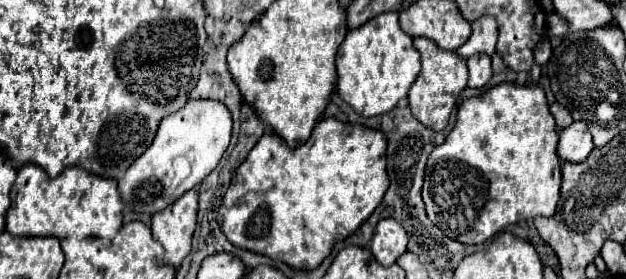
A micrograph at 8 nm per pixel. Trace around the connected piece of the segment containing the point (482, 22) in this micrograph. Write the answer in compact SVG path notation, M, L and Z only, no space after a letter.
M484 16L484 18L472 22L472 36L456 52L462 58L470 58L474 54L492 56L494 48L496 48L496 36L498 36L498 28L496 28L494 18Z

